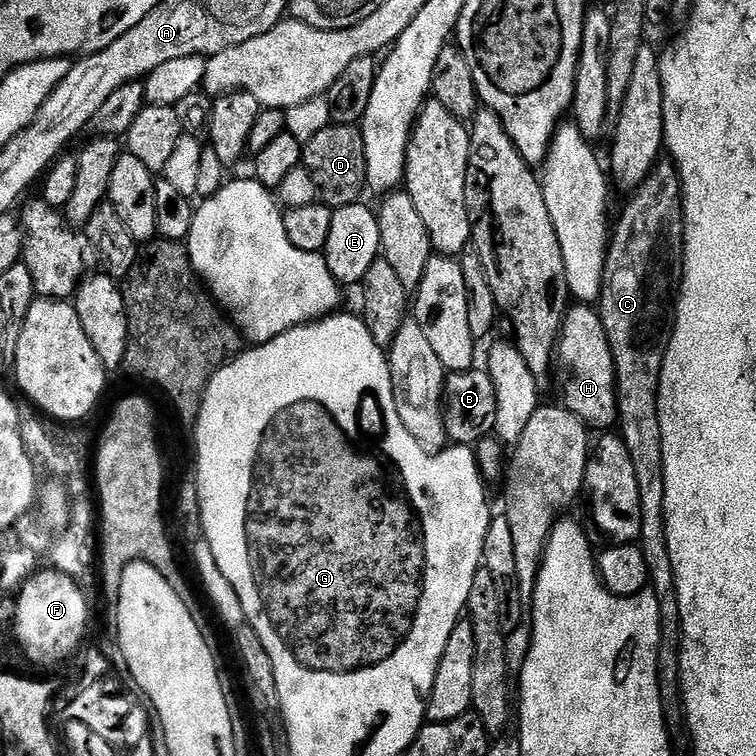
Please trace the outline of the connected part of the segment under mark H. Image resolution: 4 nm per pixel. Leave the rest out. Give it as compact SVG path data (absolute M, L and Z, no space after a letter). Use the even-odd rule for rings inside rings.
M579 302L573 303L568 311L564 314L564 320L560 323L560 334L556 338L554 345L554 380L556 376L556 388L560 391L559 403L565 408L569 408L583 424L587 424L589 429L604 428L600 430L608 430L616 424L616 371L614 370L614 358L610 354L610 342L606 338L606 330L602 326L602 318L599 311L593 305L582 304Z

